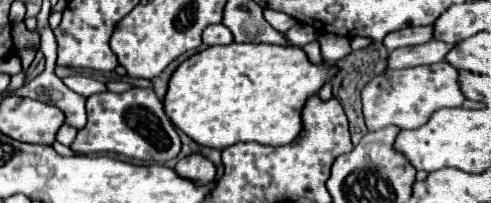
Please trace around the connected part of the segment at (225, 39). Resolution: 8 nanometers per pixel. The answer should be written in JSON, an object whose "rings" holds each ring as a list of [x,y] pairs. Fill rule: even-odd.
{"rings":[[[213,24],[203,32],[203,44],[207,46],[219,46],[219,44],[231,44],[233,34],[223,24]]]}

